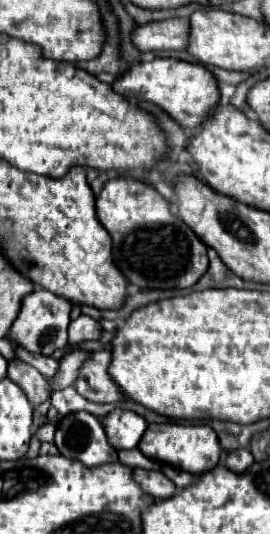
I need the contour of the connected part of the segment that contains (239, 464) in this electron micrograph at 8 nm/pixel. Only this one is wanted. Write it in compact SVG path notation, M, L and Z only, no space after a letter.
M237 449L225 455L225 467L237 473L243 473L253 463L253 455L249 449Z

